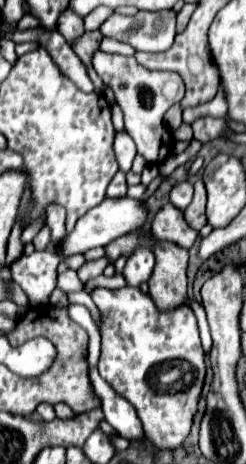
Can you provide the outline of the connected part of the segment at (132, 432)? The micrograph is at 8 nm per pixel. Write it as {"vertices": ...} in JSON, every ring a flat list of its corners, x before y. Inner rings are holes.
{"vertices":[[90,370,90,380,92,380,92,386,94,386,94,392,102,400,104,418,116,430,116,434,130,440,130,442,142,442,144,440,142,424,140,424,132,404,128,404,122,396,118,396,110,388,110,384,106,384,100,378,98,370]]}

